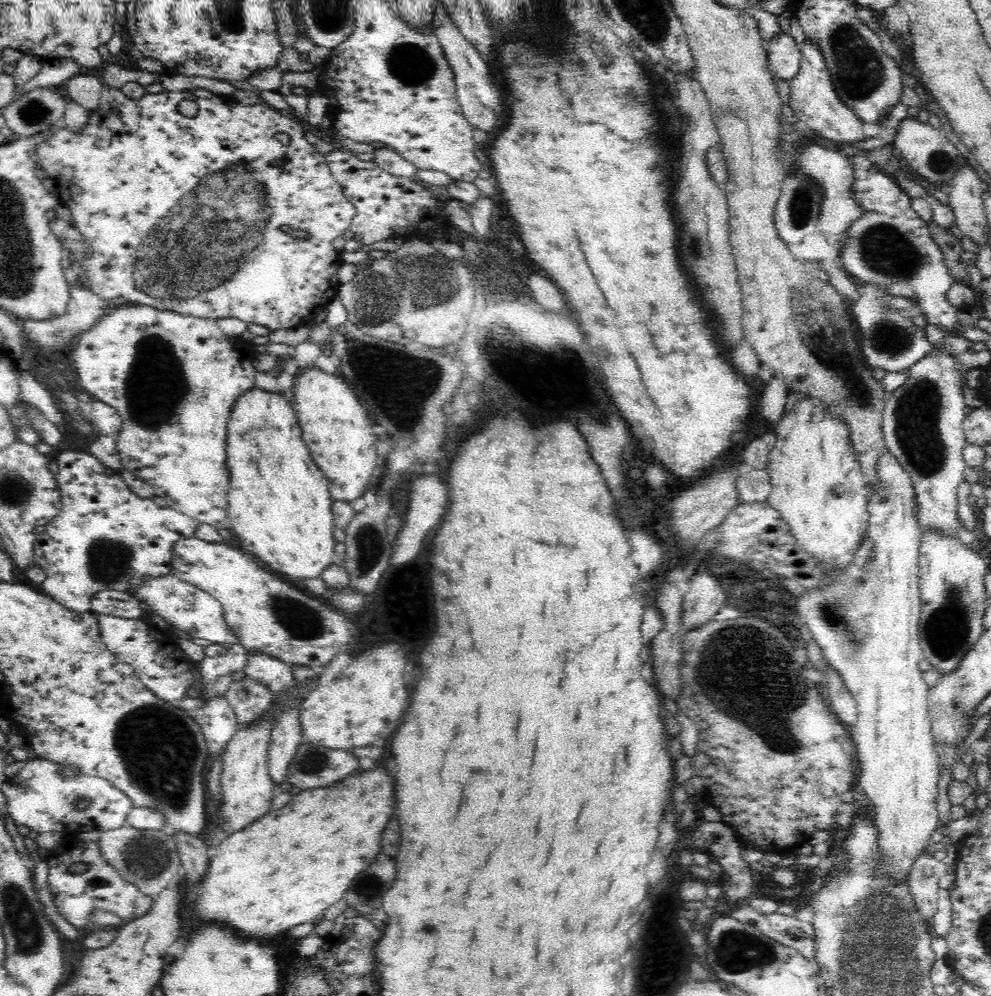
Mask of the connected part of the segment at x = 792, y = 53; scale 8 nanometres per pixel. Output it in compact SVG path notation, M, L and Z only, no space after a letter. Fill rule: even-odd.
M780 29L776 38L763 44L767 52L769 68L780 79L792 80L800 68L801 48L792 36Z

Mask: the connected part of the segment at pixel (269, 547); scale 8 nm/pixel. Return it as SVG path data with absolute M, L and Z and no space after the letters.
M255 388L246 395L240 396L240 399L235 403L235 407L233 408L230 422L228 422L226 438L227 466L229 469L228 472L230 473L226 509L229 520L231 521L230 530L240 536L240 546L244 550L250 550L254 556L258 556L258 560L266 562L268 568L272 568L274 572L282 574L286 580L302 582L303 580L308 580L308 578L320 578L324 570L330 567L330 564L339 561L334 554L334 548L336 548L337 542L334 539L335 519L334 513L332 513L333 500L330 492L328 492L328 480L326 480L326 476L318 470L318 466L312 462L312 458L308 458L310 456L310 450L306 448L306 443L302 442L302 430L298 420L296 420L296 414L290 408L288 396L284 398L284 395L265 392L265 390Z

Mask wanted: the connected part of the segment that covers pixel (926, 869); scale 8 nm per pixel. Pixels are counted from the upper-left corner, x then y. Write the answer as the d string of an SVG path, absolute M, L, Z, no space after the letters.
M924 849L914 861L910 872L909 887L920 917L932 927L932 917L938 911L940 879L955 866L947 866Z

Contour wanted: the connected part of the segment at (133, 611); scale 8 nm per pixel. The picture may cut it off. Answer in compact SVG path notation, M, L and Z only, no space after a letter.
M104 589L91 598L91 611L125 619L140 618L144 614L140 601L128 591Z

